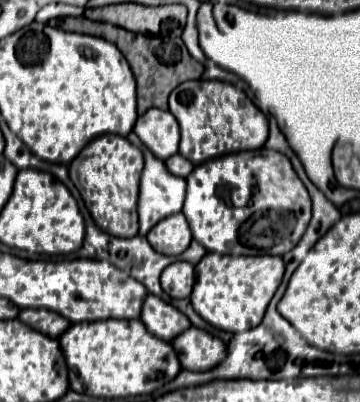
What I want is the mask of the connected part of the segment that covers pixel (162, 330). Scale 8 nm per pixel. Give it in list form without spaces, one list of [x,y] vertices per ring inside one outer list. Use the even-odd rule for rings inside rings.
[[[146,295],[140,321],[152,335],[164,341],[172,341],[176,335],[180,335],[184,329],[190,327],[190,321],[184,313],[180,313],[170,303],[164,303],[156,295]]]

